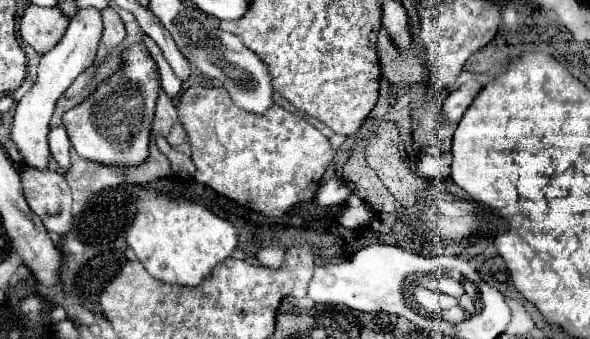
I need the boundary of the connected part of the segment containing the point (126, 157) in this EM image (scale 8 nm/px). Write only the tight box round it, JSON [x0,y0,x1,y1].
[64,46,158,164]

